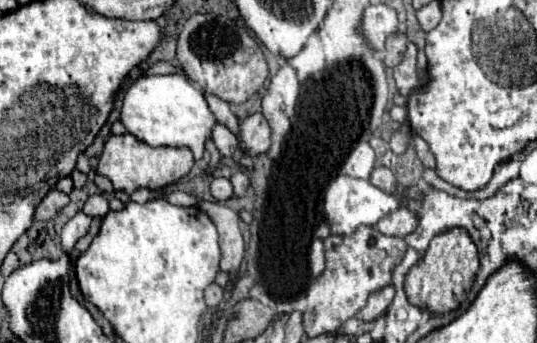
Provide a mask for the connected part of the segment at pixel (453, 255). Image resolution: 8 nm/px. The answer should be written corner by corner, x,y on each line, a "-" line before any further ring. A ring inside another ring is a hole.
461,228
447,230
431,240
421,262
413,266
405,276
407,300
411,300
411,304
415,304
417,308
427,310
429,314
449,314
457,310
461,302
465,302
475,282
477,270
479,270
479,256
469,234

